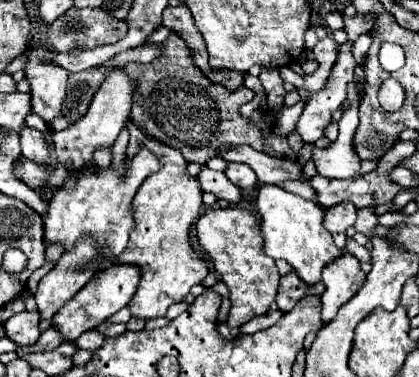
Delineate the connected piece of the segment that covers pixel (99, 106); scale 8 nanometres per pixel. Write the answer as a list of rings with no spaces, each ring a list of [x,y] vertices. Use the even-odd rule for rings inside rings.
[[[114,68],[106,74],[100,90],[94,94],[94,100],[82,120],[72,124],[70,128],[62,132],[52,134],[52,144],[56,150],[56,156],[68,170],[80,170],[84,166],[94,164],[94,150],[98,146],[112,146],[118,138],[120,130],[124,128],[132,106],[132,80],[128,80],[128,74],[124,68]]]

